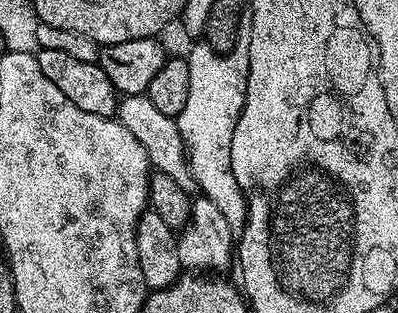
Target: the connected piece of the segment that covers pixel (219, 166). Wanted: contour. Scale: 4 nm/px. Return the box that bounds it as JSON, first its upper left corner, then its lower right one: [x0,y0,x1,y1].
[176,88,246,226]

